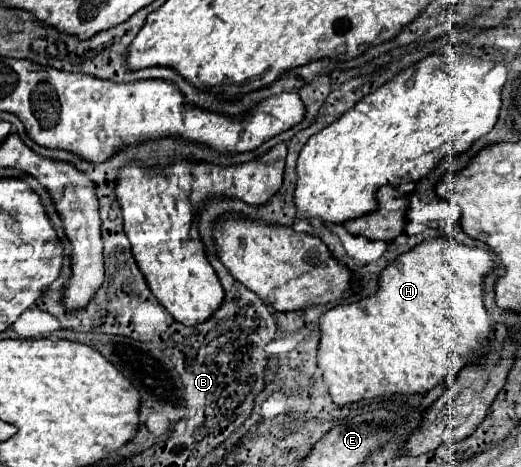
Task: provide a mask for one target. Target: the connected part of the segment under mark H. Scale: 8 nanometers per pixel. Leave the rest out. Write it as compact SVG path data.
M426 238L400 254L378 276L378 290L352 304L340 304L320 316L318 368L332 400L342 406L360 398L418 394L438 382L454 378L478 352L492 332L482 304L482 280L494 268L490 252L478 246L456 244L448 238Z

